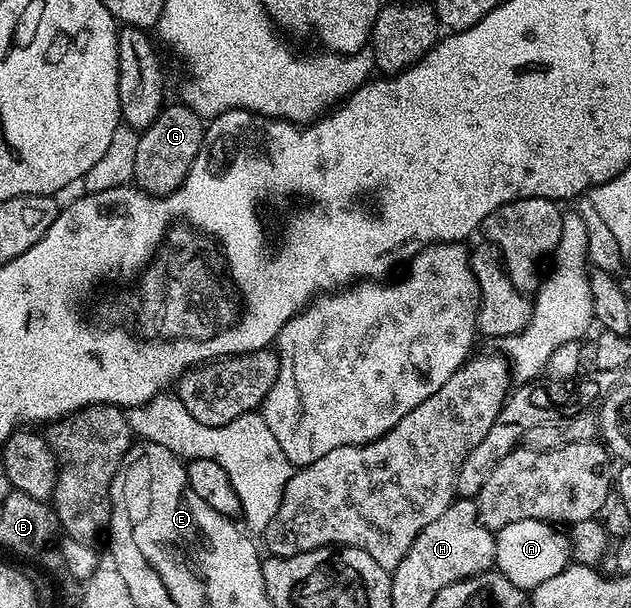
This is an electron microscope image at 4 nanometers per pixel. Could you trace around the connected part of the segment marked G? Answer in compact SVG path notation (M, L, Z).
M181 102L167 103L162 113L146 128L141 129L136 146L136 170L133 183L152 196L167 196L184 182L196 154L206 137L203 117Z

